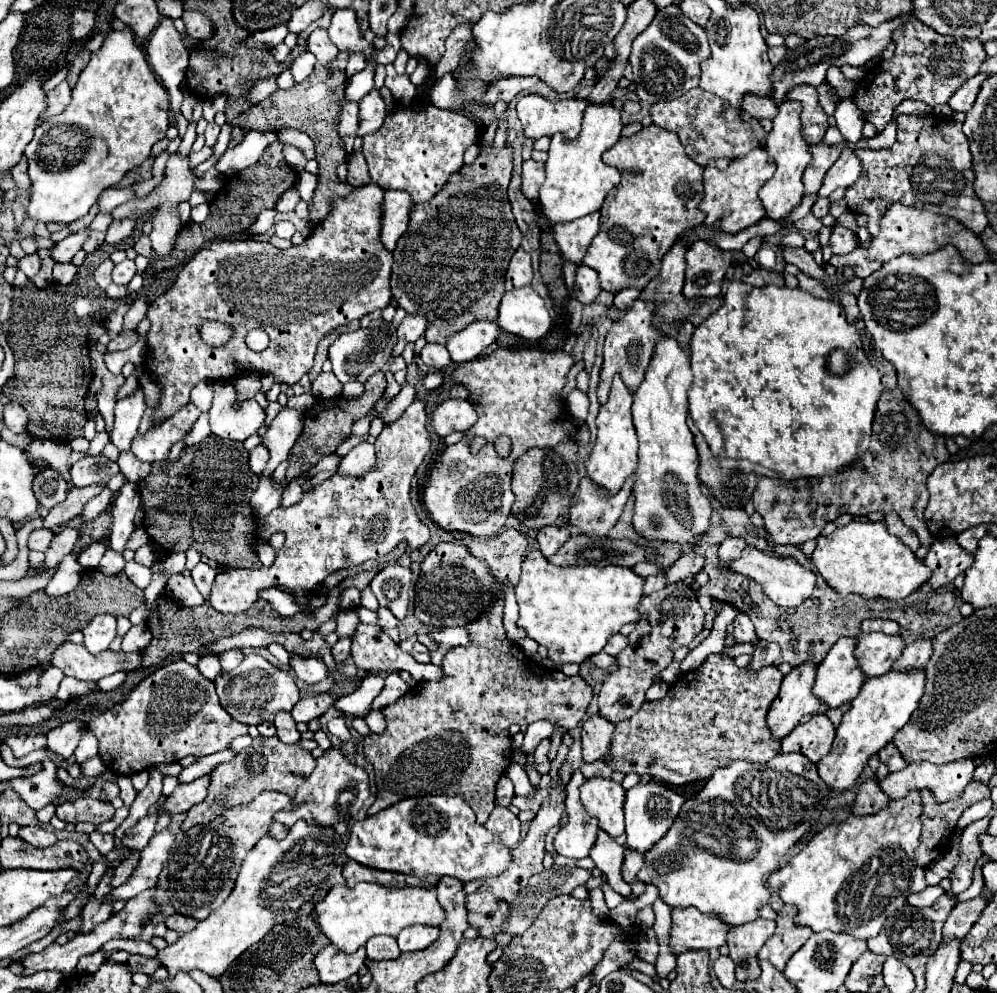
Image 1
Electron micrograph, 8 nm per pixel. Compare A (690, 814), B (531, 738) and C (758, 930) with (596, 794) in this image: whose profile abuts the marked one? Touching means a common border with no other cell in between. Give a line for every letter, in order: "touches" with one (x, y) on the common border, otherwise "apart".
A: apart
B: apart
C: apart

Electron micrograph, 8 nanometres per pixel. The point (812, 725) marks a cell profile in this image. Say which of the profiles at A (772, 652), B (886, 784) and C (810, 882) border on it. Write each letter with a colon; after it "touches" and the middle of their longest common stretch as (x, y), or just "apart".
A: apart
B: apart
C: apart

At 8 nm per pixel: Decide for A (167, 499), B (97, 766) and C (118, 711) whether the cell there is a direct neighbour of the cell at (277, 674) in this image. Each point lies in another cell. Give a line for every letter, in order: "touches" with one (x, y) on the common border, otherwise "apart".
A: apart
B: apart
C: touches (225, 709)

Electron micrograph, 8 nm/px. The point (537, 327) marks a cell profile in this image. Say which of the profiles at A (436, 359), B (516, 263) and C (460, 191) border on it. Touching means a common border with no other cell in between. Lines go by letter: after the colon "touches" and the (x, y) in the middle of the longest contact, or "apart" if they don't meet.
A: apart
B: touches (517, 287)
C: touches (499, 305)

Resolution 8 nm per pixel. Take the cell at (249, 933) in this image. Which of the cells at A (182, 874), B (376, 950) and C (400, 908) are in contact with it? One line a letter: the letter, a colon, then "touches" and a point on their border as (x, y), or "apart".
A: touches (240, 868)
B: apart
C: touches (325, 896)

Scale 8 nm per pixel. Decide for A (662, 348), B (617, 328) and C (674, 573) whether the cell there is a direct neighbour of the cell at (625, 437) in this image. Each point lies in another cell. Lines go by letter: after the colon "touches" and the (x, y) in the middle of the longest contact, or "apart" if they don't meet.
A: touches (635, 434)
B: touches (611, 385)
C: apart

